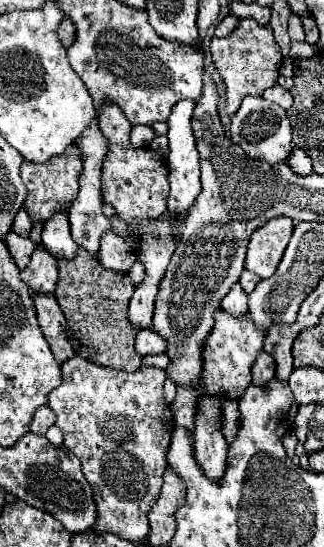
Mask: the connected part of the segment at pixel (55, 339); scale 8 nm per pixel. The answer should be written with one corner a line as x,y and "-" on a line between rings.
35,295
35,311
39,327
59,363
65,363
69,357
73,357
71,343
67,341
67,321
61,313
57,299
53,295

